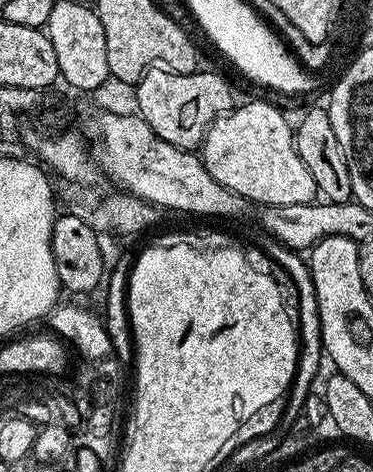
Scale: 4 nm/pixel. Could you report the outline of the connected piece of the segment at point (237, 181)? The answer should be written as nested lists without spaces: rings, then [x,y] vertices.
[[[255,99],[247,106],[230,109],[210,125],[205,132],[205,140],[199,146],[199,156],[215,183],[223,183],[223,187],[243,195],[254,205],[312,205],[318,200],[319,192],[315,179],[296,151],[294,130],[281,109],[277,110],[269,101]]]

